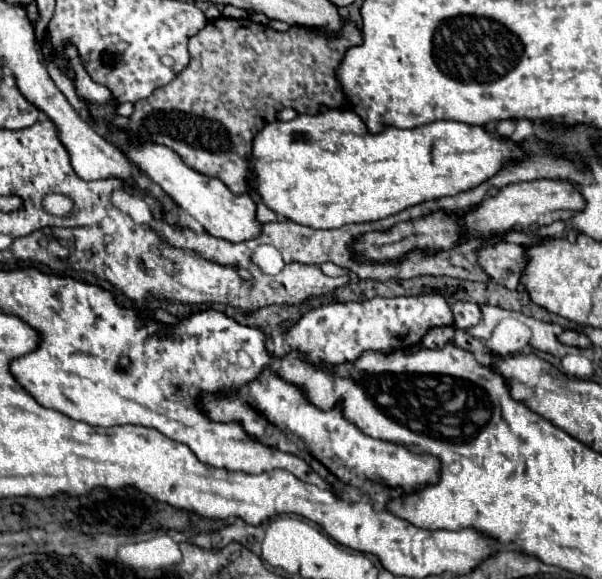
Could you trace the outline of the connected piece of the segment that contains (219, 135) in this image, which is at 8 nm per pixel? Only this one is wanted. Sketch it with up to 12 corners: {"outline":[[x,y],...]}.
{"outline":[[218,17],[128,131],[254,193],[254,135],[344,107],[336,39]]}

